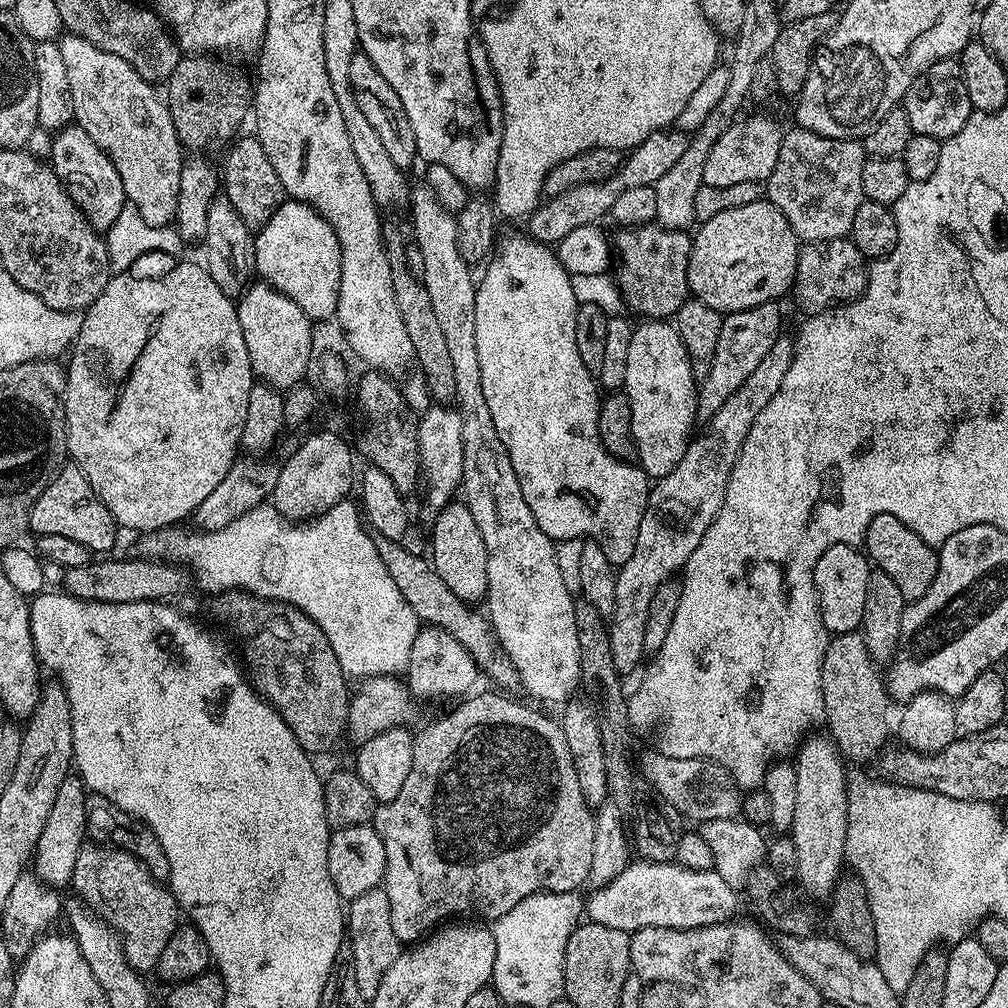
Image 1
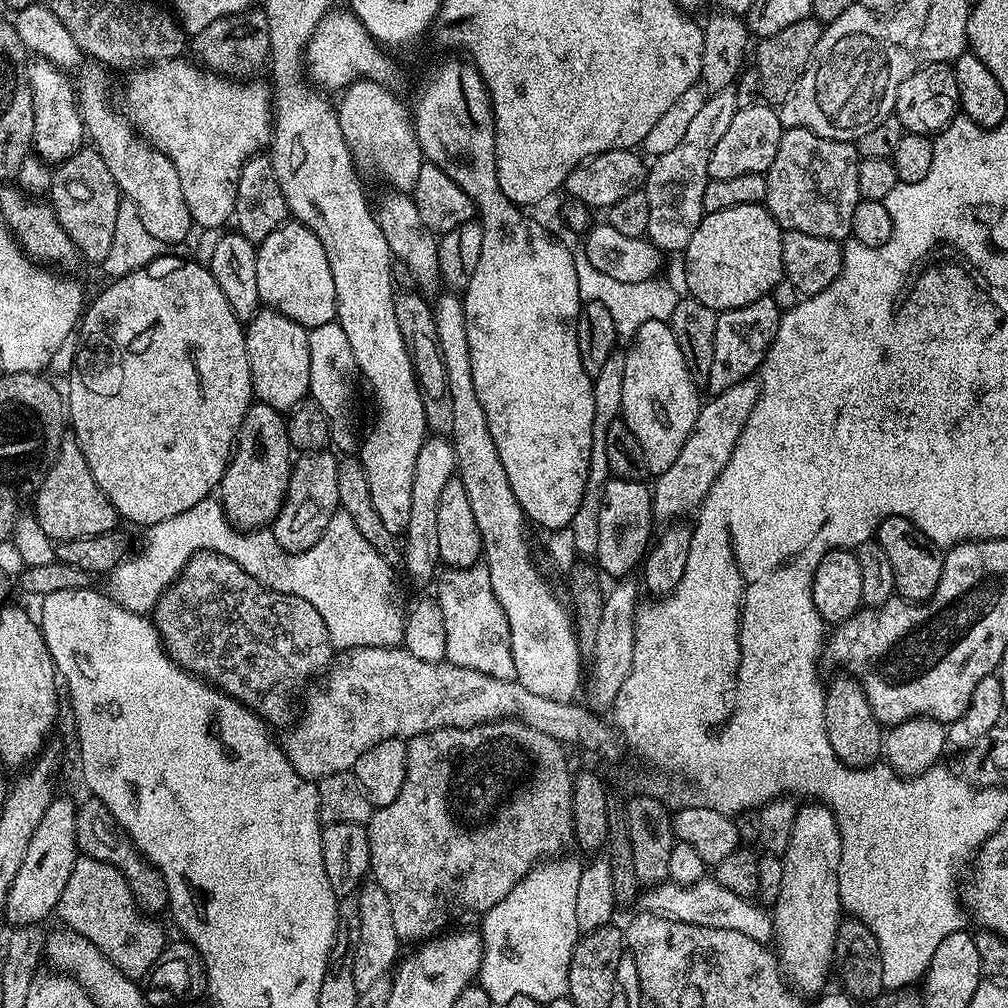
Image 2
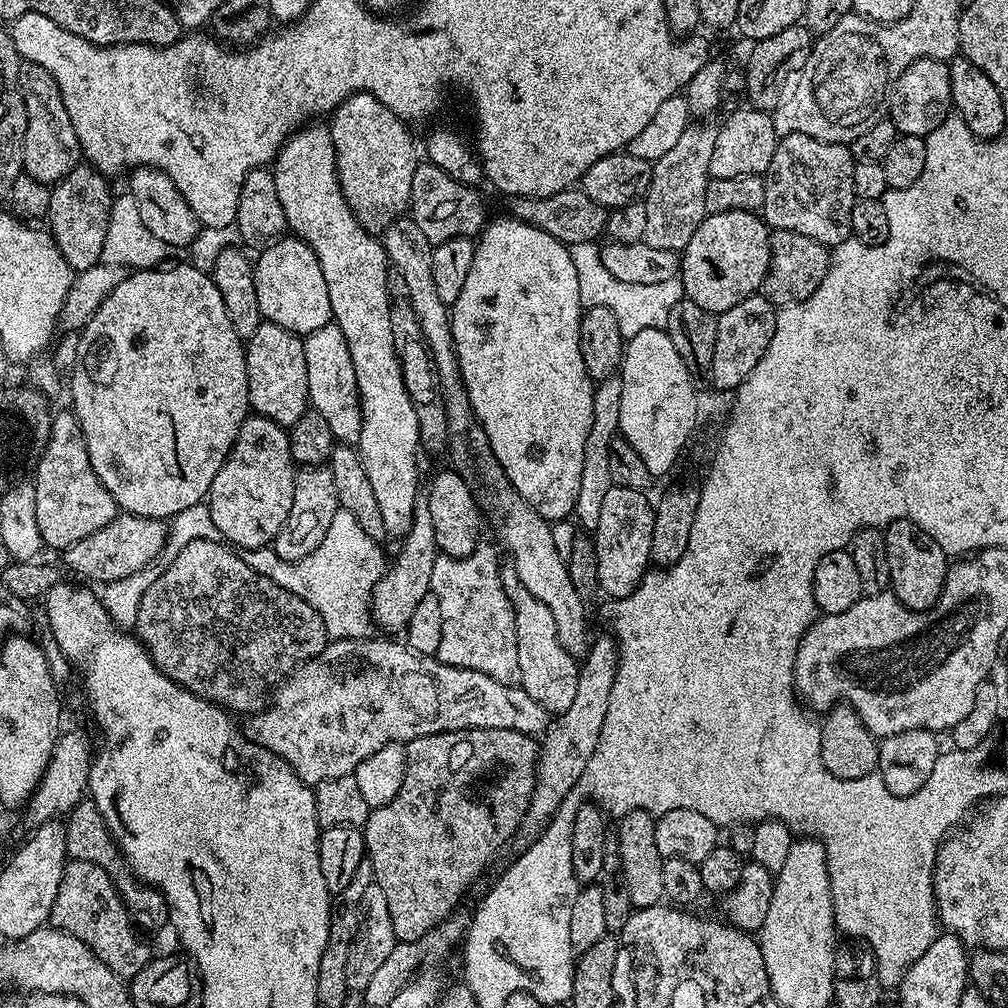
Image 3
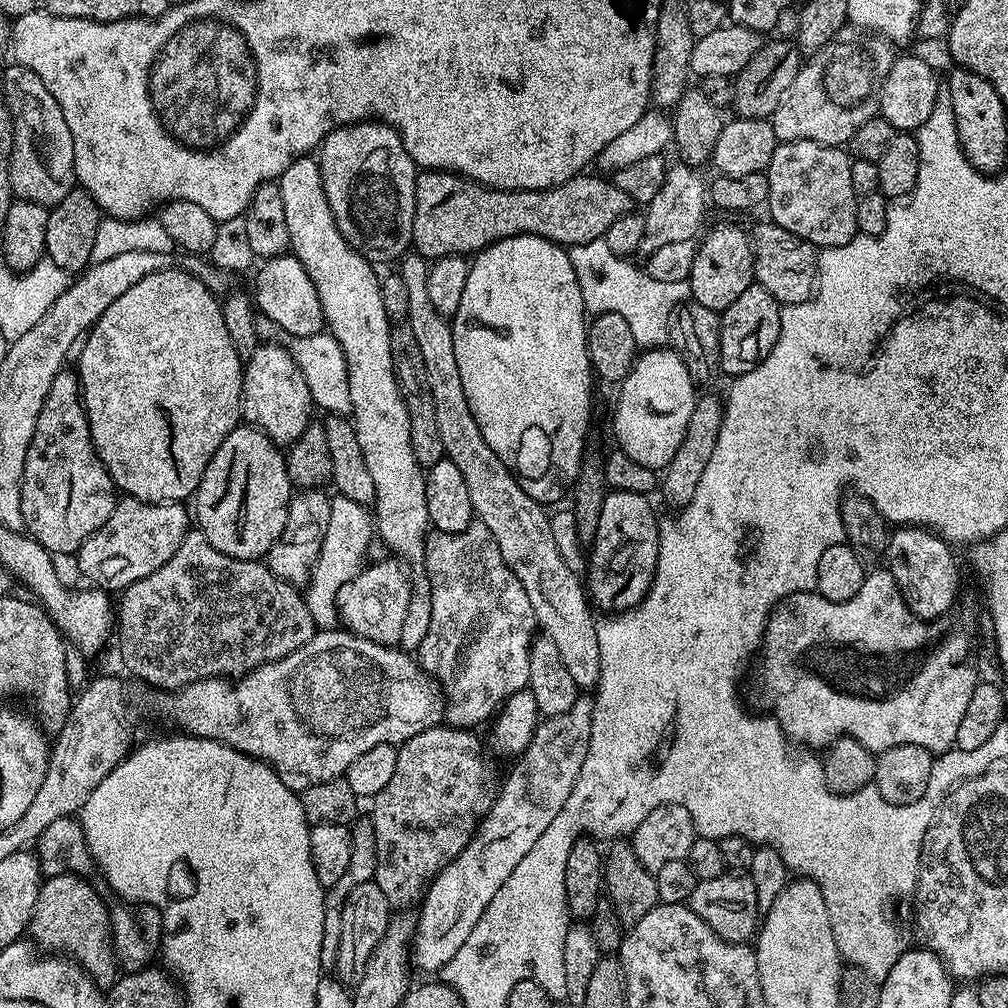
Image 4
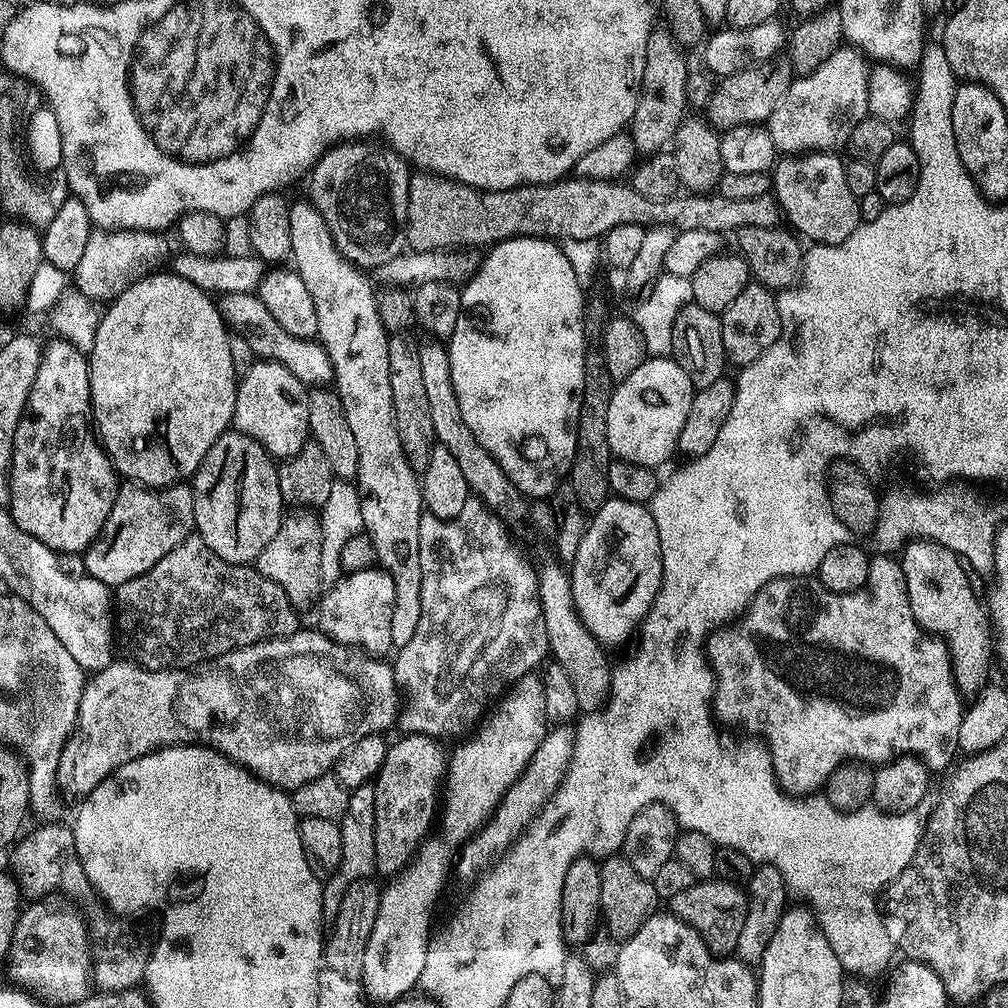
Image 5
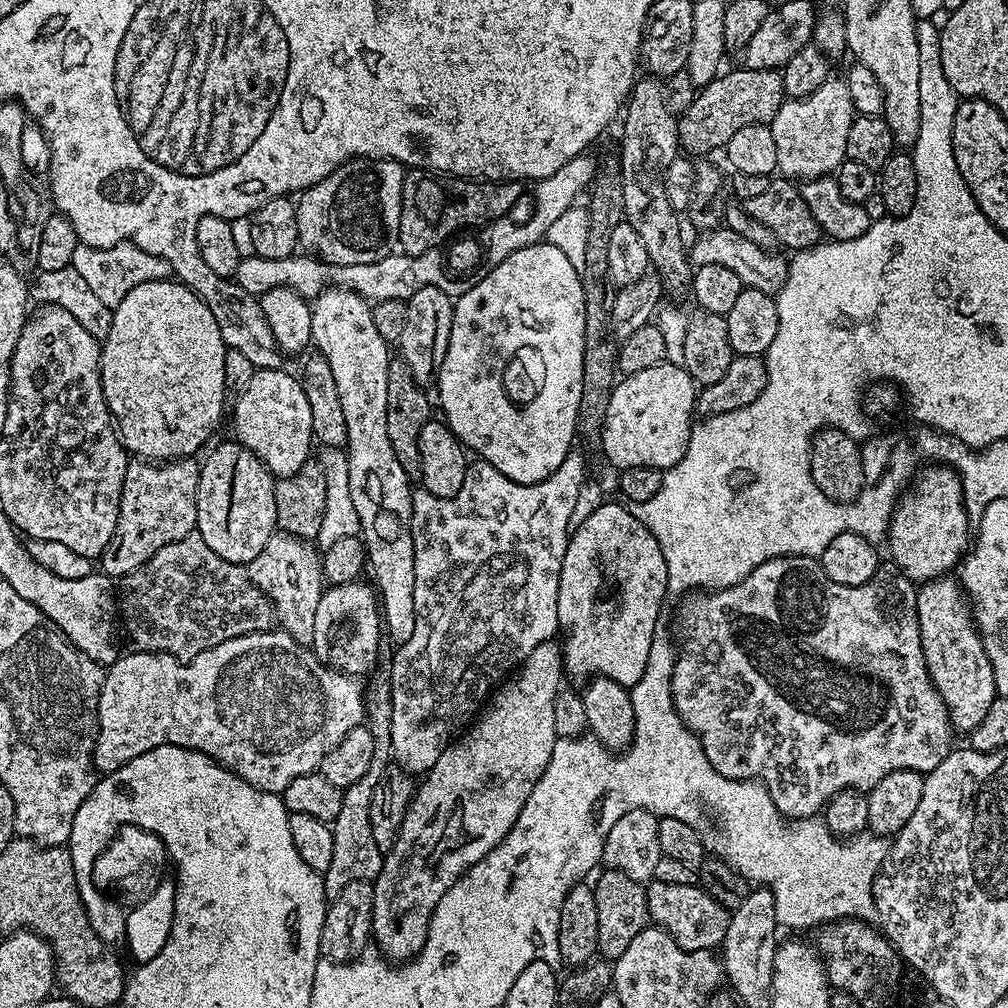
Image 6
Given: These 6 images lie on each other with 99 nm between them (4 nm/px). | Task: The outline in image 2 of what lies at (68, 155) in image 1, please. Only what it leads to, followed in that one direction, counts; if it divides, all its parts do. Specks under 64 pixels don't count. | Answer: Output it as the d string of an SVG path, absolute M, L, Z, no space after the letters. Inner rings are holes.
M81 146L72 156L55 165L50 196L58 222L62 230L70 234L77 253L96 266L103 265L106 254L110 254L110 246L114 243L114 226L122 197L120 188L114 182L114 174L110 174L106 162L102 162L95 148Z

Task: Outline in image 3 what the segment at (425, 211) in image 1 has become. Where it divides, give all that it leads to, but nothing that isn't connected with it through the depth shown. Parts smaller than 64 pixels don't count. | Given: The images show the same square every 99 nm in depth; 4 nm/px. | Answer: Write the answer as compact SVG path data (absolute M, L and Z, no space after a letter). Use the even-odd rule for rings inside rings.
M511 566L501 567L500 577L512 607L516 610L514 626L518 642L519 687L524 688L526 694L530 694L530 698L534 698L534 702L538 702L538 706L542 706L550 714L559 714L570 710L570 706L574 706L574 694L578 691L580 669L577 657L566 654L566 650L562 650L562 642L558 642L558 630L554 627L554 614L550 614L550 610L546 610L546 606L542 606L542 602L538 602L538 598L534 598L534 594L530 594L530 590L526 590L526 586L522 586L516 571Z

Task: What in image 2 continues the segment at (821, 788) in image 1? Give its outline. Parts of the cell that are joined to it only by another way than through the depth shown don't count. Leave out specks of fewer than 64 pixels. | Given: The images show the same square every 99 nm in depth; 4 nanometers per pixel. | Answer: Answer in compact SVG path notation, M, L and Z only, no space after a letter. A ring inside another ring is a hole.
M821 802L804 803L808 804L799 805L788 849L782 853L782 886L771 914L778 944L780 940L778 959L787 979L801 993L819 993L825 987L826 968L834 962L836 931L842 919L838 890L842 842L832 809Z

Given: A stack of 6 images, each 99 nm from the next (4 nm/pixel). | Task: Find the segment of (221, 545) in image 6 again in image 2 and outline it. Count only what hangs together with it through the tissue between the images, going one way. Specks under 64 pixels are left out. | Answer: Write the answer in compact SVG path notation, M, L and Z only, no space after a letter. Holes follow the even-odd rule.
M253 402L242 422L232 459L218 489L218 499L228 519L242 530L271 525L284 505L293 463L294 449L288 441L285 413L269 404Z

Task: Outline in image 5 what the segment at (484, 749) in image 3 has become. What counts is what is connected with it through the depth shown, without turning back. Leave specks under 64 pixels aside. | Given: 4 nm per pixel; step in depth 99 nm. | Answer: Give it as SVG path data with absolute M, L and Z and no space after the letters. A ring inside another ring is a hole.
M404 734L401 740L392 740L388 745L388 753L382 762L380 772L374 781L374 858L376 872L391 878L400 872L415 855L416 849L424 842L438 816L438 793L446 771L446 752L441 745L430 736L413 736Z

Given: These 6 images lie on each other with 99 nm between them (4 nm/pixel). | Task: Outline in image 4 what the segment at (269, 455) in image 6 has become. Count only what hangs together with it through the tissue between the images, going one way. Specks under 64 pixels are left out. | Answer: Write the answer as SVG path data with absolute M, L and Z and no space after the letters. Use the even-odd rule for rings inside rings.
M264 342L256 347L252 357L244 364L244 385L242 386L242 398L240 399L242 405L242 416L251 427L257 428L259 432L265 432L271 440L278 446L290 446L302 434L302 430L306 430L306 426L313 423L314 405L312 402L312 395L310 394L310 386L306 386L306 378L302 378L302 370L298 370L298 362L294 362L294 358L288 353L288 349L280 342Z

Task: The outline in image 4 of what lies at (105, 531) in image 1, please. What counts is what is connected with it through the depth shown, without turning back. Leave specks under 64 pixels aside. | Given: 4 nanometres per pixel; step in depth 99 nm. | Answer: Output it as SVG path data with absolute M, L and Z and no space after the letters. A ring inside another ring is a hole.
M61 370L54 378L54 382L50 386L50 394L46 394L42 410L36 419L34 426L34 434L32 440L29 442L28 453L24 462L24 473L22 474L22 516L24 518L24 528L27 535L32 539L37 540L47 552L59 554L59 552L69 552L75 554L79 552L82 542L86 542L86 538L90 538L90 534L94 534L106 522L106 518L110 518L110 514L114 510L116 501L118 499L118 489L112 482L112 476L106 470L106 466L98 458L96 448L92 444L90 438L90 430L88 429L88 419L84 413L84 402L80 395L80 381L75 371Z

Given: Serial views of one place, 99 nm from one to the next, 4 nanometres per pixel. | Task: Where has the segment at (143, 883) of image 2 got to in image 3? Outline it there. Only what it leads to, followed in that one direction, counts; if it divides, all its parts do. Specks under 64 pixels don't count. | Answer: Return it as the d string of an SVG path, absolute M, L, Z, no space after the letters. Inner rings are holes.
M85 798L72 809L66 820L64 829L64 851L73 860L82 862L94 862L102 866L102 870L108 872L108 876L116 884L124 898L124 905L129 908L132 923L137 929L148 932L156 932L160 927L169 923L168 919L168 898L163 891L156 888L147 888L144 884L136 884L137 877L130 871L125 857L121 856L115 840L108 833L104 825L98 806L92 803L91 799Z

